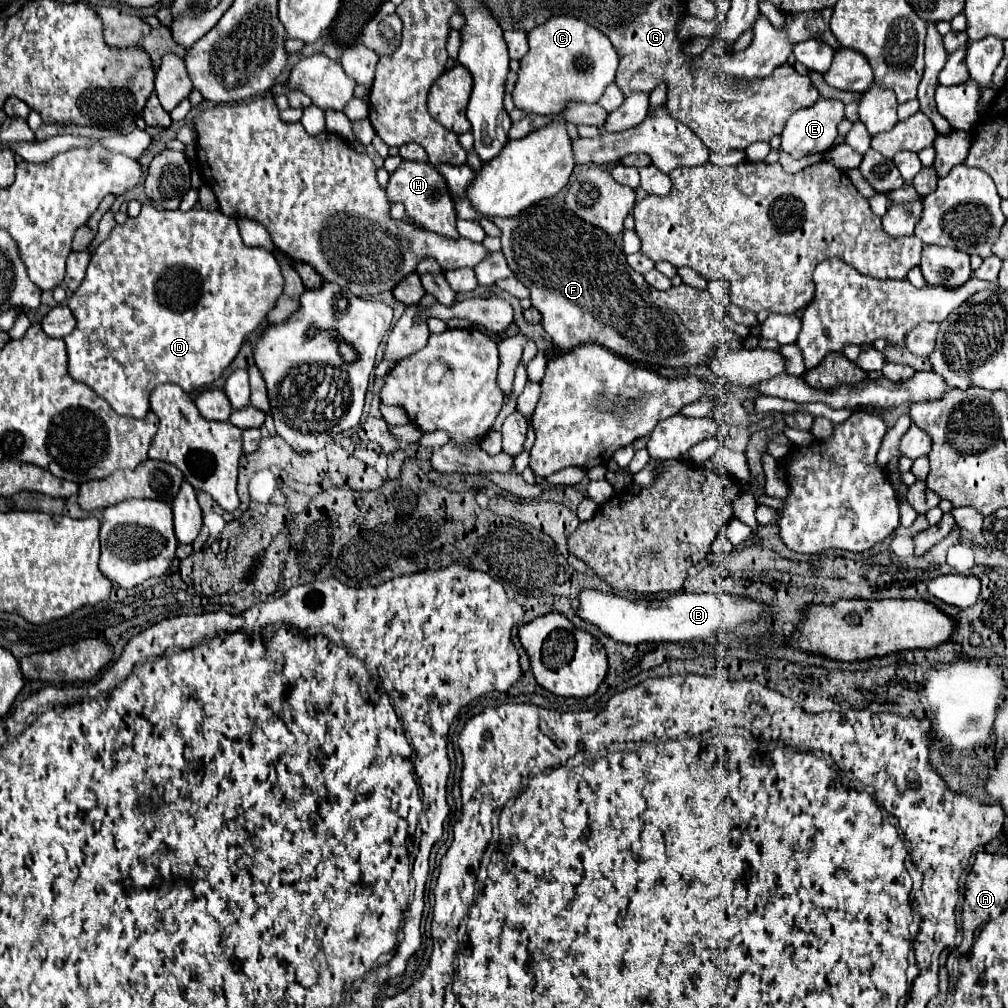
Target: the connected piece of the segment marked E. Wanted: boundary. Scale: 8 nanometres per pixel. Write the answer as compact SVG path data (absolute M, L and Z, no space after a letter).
M819 99L813 107L793 113L781 133L781 151L801 159L815 151L827 151L837 139L837 125L843 119L843 103Z

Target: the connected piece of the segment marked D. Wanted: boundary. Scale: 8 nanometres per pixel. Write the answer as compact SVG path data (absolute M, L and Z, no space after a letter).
M143 205L139 217L127 217L123 225L115 225L111 235L93 251L83 283L79 285L77 291L73 291L73 295L67 301L77 321L75 329L67 337L63 337L67 345L67 373L75 381L81 381L87 387L91 387L119 415L129 415L135 419L145 417L145 413L149 411L149 395L155 387L163 383L173 383L173 385L179 385L185 393L193 393L193 391L199 391L203 385L209 385L217 377L221 377L221 373L239 353L239 347L243 345L247 335L255 331L261 325L261 321L267 317L267 313L275 307L275 301L281 293L283 293L283 275L277 259L267 249L247 247L241 241L237 221L233 217L225 217L221 211L205 211L201 207L195 207L191 211L179 211L179 209L165 211L165 209L155 209L153 205Z

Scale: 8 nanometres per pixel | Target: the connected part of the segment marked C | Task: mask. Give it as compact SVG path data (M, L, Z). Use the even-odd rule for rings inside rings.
M551 17L527 33L529 53L521 59L513 101L517 107L541 115L557 117L565 101L597 103L603 89L613 83L617 71L617 51L611 41L591 25L575 17Z

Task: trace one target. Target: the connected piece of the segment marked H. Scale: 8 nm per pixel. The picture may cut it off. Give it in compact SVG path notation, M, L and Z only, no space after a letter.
M403 161L397 167L397 171L389 177L387 197L391 199L391 203L403 203L407 215L423 229L429 229L443 237L453 237L453 239L459 237L455 227L457 213L455 213L453 199L449 197L449 187L445 185L445 179L441 179L441 173L437 173L437 169L431 167L429 163Z

